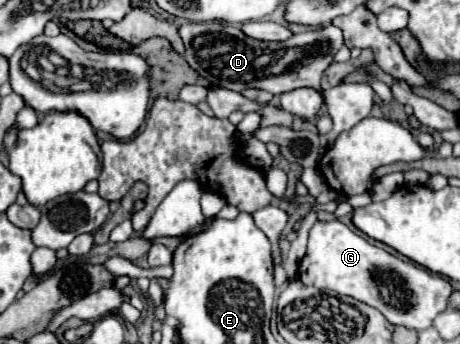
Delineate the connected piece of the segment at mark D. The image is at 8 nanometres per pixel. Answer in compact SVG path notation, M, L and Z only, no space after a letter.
M184 23L178 27L178 33L186 47L184 59L198 75L208 79L210 85L232 91L256 87L270 91L272 95L280 95L298 87L314 87L322 91L320 77L332 63L334 53L342 47L342 31L334 25L292 35L280 43L250 39L238 27L222 23Z

